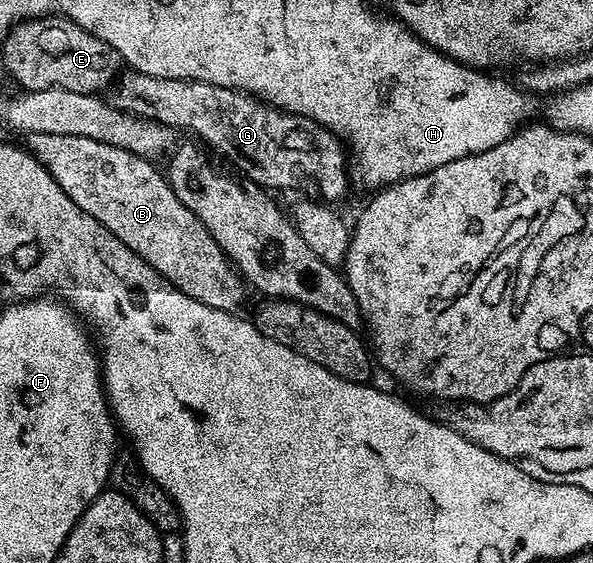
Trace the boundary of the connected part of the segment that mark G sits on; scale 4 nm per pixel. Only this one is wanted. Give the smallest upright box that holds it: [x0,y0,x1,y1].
[113,72,349,204]

